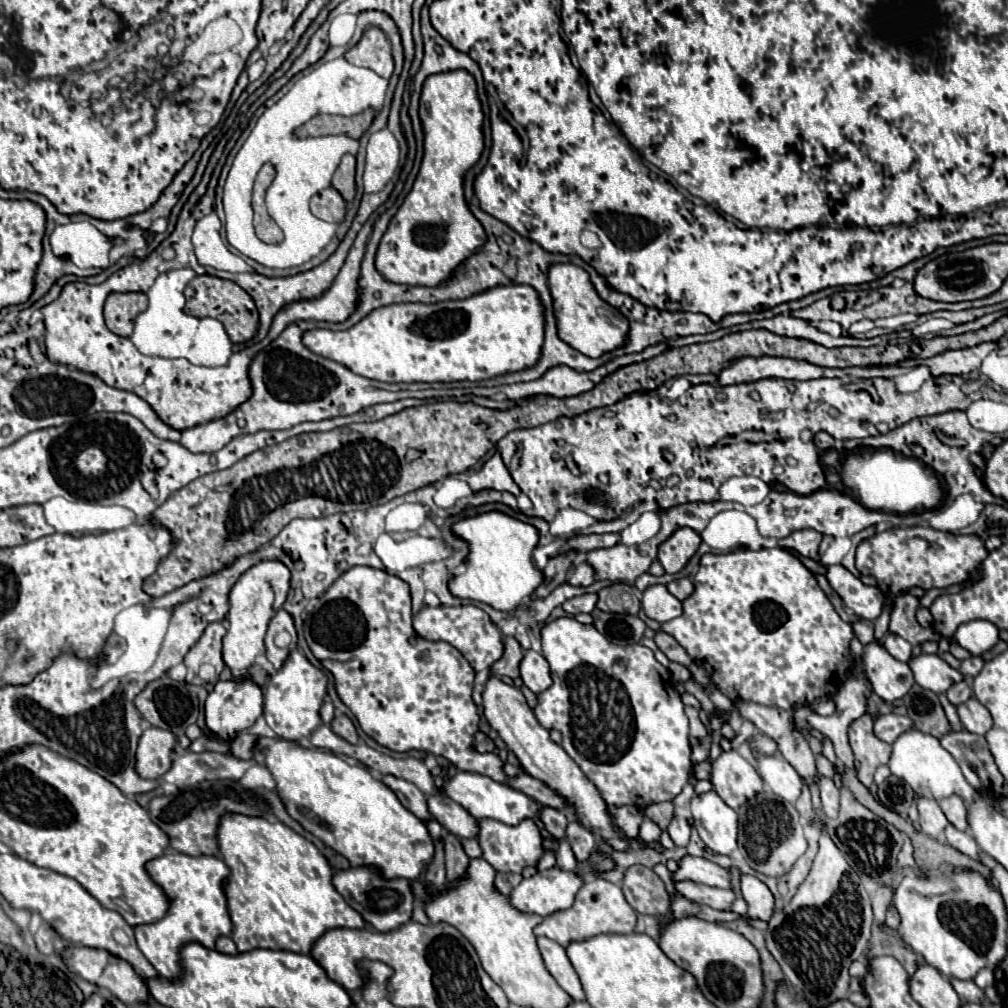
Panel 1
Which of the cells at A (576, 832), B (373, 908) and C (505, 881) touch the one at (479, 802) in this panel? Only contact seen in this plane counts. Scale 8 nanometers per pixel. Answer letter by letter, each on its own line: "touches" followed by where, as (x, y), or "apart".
A: apart
B: apart
C: apart

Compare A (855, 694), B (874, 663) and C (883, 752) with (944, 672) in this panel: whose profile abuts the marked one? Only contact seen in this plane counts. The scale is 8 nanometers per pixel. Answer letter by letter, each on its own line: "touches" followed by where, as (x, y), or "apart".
A: apart
B: touches (912, 672)
C: apart

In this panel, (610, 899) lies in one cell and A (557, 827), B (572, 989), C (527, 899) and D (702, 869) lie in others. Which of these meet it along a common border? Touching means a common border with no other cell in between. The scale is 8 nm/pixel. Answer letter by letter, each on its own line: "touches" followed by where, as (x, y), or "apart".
A: apart
B: touches (552, 941)
C: touches (570, 906)
D: apart

